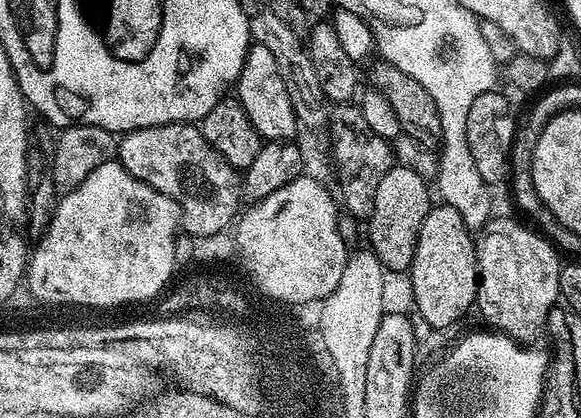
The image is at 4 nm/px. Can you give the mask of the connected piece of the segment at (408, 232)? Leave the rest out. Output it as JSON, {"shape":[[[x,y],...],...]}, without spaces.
{"shape":[[[398,164],[392,165],[391,170],[381,176],[381,184],[377,184],[377,196],[373,196],[373,212],[366,219],[365,226],[367,238],[371,241],[369,249],[384,271],[410,271],[421,224],[433,205],[427,186],[428,179]]]}

